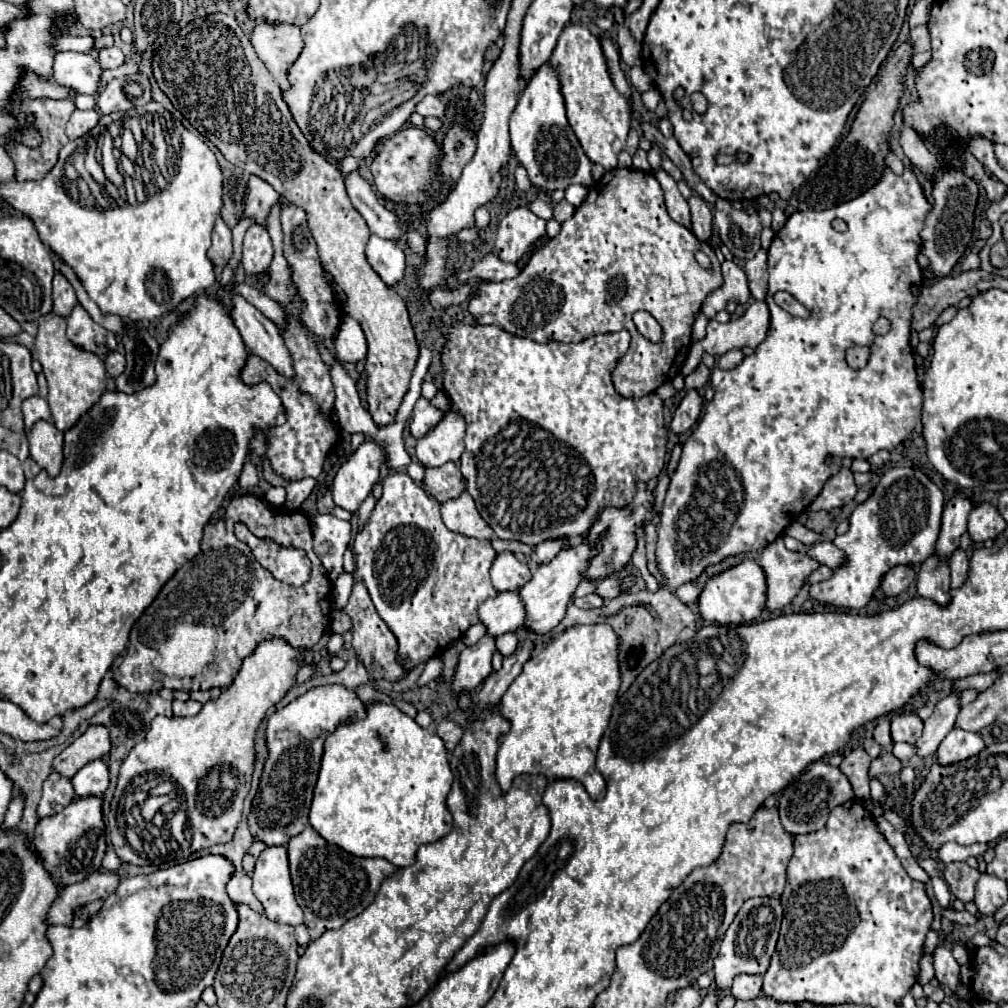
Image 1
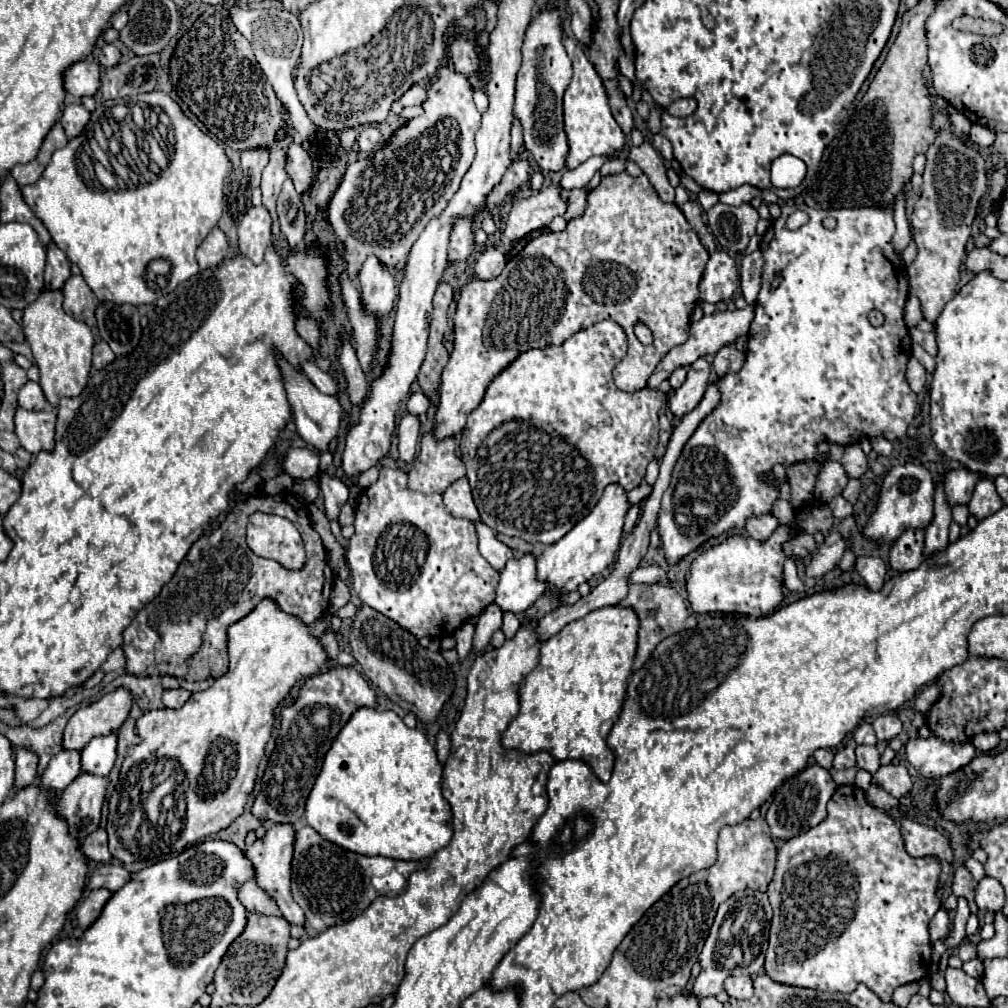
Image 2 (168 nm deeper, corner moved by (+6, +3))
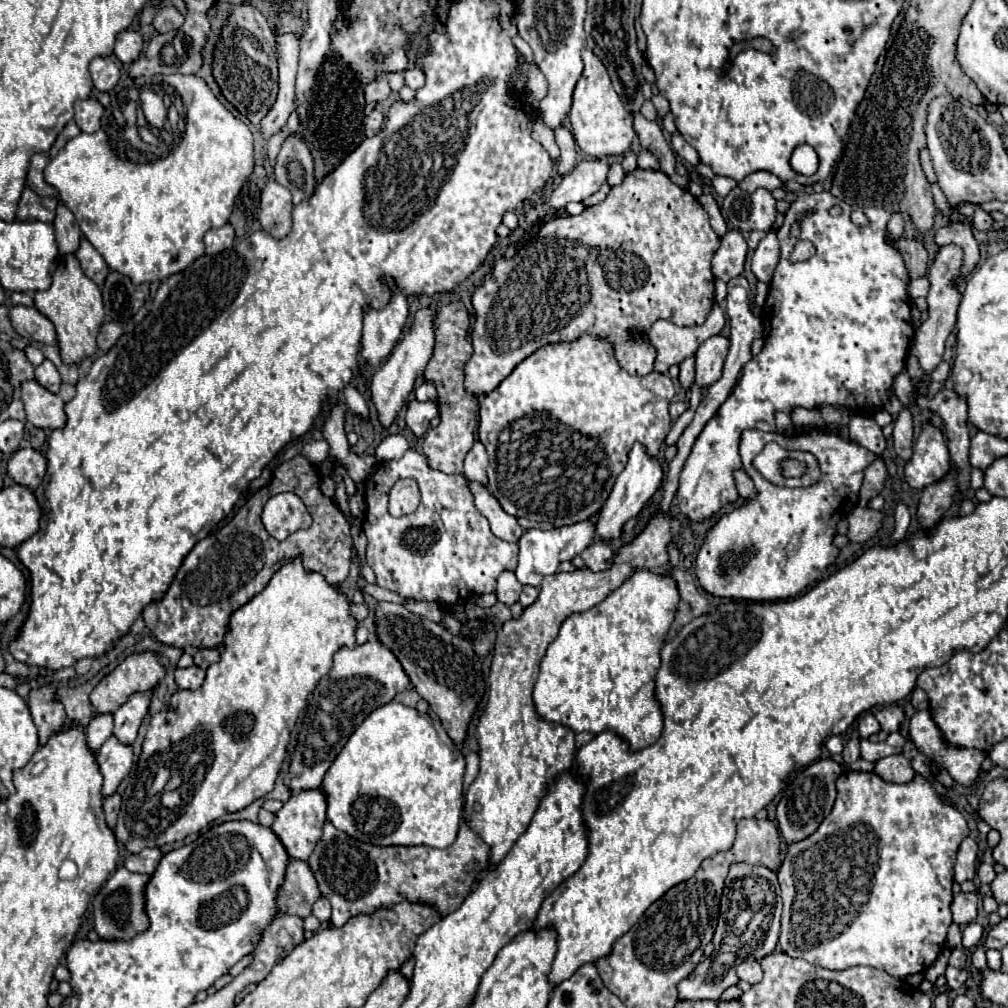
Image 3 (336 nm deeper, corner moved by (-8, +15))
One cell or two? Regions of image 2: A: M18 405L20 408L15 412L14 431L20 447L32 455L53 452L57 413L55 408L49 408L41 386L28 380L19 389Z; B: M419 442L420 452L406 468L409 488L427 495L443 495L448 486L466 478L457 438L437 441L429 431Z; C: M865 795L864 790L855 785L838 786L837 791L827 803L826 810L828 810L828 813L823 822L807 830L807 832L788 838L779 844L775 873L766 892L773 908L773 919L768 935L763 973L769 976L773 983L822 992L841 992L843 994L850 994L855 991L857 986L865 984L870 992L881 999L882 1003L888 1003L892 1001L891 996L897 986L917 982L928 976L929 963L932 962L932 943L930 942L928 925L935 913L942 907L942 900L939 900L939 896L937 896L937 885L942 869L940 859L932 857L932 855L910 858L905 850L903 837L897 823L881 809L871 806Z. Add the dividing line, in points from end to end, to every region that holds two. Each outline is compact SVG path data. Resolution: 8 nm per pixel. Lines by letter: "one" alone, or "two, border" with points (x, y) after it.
A: two, border (20, 408), (33, 410), (48, 408)
B: one
C: one

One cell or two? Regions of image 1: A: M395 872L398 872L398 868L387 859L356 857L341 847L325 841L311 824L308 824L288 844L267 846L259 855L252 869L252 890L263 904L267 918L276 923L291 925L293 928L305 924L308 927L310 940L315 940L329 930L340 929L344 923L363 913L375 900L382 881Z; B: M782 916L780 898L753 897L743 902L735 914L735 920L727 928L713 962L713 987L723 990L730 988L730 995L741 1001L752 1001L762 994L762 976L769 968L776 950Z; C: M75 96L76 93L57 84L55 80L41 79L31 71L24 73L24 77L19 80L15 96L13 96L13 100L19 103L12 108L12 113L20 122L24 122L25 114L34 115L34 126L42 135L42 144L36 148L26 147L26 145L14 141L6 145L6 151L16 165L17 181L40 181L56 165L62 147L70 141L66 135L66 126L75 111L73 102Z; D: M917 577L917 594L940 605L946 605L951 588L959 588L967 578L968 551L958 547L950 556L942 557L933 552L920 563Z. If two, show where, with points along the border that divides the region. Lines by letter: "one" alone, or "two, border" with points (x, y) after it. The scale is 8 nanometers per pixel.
A: two, border (286, 845), (293, 894), (302, 911), (304, 923)
B: two, border (761, 976), (759, 974), (737, 974), (733, 978), (730, 988)
C: two, border (73, 98), (28, 97), (19, 102)
D: two, border (950, 556), (949, 583), (951, 587)

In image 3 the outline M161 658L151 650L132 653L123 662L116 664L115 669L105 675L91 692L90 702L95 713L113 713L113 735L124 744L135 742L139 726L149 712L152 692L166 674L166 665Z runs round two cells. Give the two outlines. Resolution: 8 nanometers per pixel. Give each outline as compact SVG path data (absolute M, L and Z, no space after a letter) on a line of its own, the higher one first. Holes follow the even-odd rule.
M145 650L132 653L123 662L116 664L115 669L111 670L107 676L105 675L91 692L90 702L95 713L114 713L124 701L127 701L127 697L131 693L155 690L156 685L160 683L160 679L163 679L166 674L166 665L161 658L155 652Z
M146 690L131 693L127 697L127 701L124 701L119 709L113 713L113 735L118 737L119 741L123 741L124 744L135 742L139 726L141 726L141 722L149 712L153 691Z

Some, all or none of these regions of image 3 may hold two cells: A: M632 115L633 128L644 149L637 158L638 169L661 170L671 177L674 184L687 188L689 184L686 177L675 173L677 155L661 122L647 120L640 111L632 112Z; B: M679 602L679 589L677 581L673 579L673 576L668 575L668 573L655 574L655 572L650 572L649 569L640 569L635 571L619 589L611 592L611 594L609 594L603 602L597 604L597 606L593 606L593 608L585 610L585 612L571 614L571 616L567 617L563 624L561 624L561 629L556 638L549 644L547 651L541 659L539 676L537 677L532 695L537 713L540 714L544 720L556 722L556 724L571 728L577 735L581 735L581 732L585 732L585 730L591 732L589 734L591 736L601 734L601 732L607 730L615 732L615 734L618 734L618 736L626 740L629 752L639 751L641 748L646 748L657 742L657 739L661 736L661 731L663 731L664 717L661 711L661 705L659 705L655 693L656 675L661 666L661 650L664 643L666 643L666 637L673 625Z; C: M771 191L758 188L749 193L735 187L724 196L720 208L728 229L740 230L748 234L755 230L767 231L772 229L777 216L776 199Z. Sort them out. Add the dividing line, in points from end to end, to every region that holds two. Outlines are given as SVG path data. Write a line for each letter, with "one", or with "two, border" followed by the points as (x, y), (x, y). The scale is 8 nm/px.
A: two, border (644, 149), (658, 162), (659, 169)
B: one
C: one

